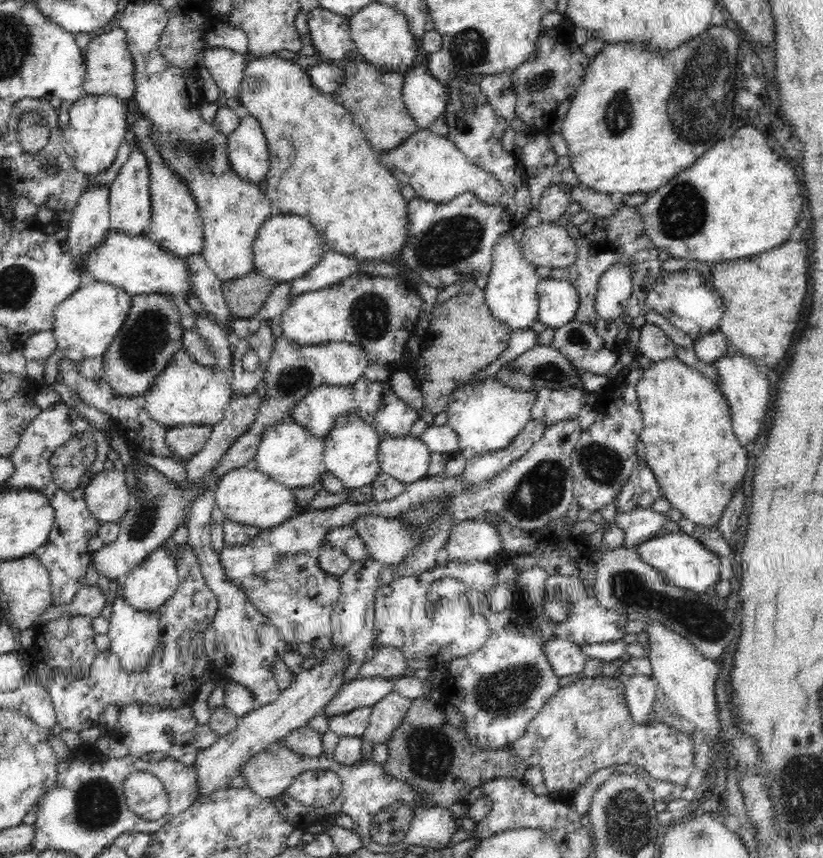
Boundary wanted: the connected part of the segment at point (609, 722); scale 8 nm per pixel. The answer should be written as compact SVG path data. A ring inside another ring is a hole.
M601 675L584 676L580 680L574 680L572 684L560 687L528 723L524 734L508 746L508 749L516 757L520 757L527 768L538 766L542 769L548 795L560 802L572 799L577 788L597 770L616 764L630 764L631 767L645 771L656 780L686 786L690 786L688 782L695 767L693 740L688 733L668 727L657 718L654 718L650 724L636 724L630 716L621 679Z

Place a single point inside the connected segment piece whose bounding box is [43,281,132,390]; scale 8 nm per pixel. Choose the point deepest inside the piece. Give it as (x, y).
(85, 323)

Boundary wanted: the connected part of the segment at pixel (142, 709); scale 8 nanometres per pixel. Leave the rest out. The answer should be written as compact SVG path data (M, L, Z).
M126 704L119 710L118 722L109 733L113 742L128 747L129 755L136 759L148 752L162 752L164 756L177 759L184 765L195 765L201 751L195 744L195 728L198 721L194 717L192 707L154 708L149 704Z

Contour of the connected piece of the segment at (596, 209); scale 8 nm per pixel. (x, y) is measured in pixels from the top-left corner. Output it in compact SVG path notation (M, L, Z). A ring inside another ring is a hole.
M562 181L556 184L564 189L564 193L570 197L570 202L580 203L582 209L596 217L610 216L620 208L620 203L624 203L616 197L593 191L588 187L576 187L574 190L569 191Z

